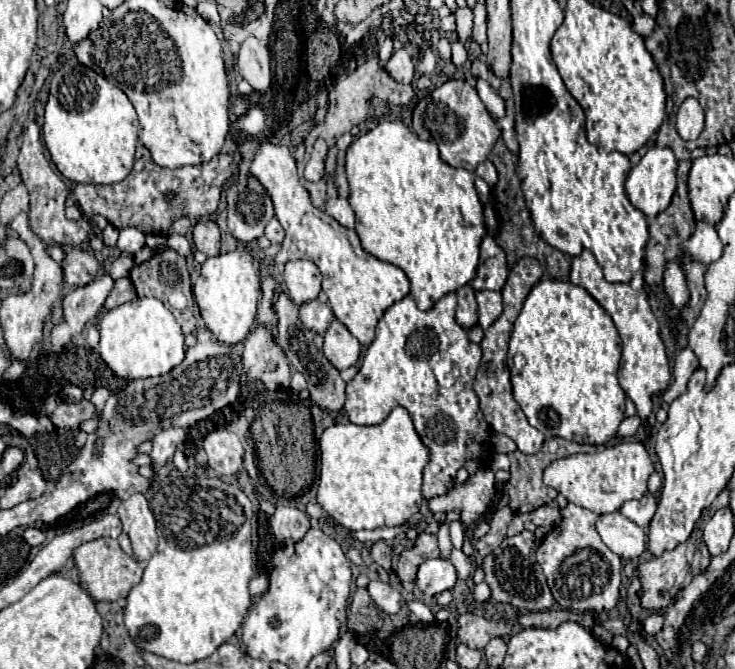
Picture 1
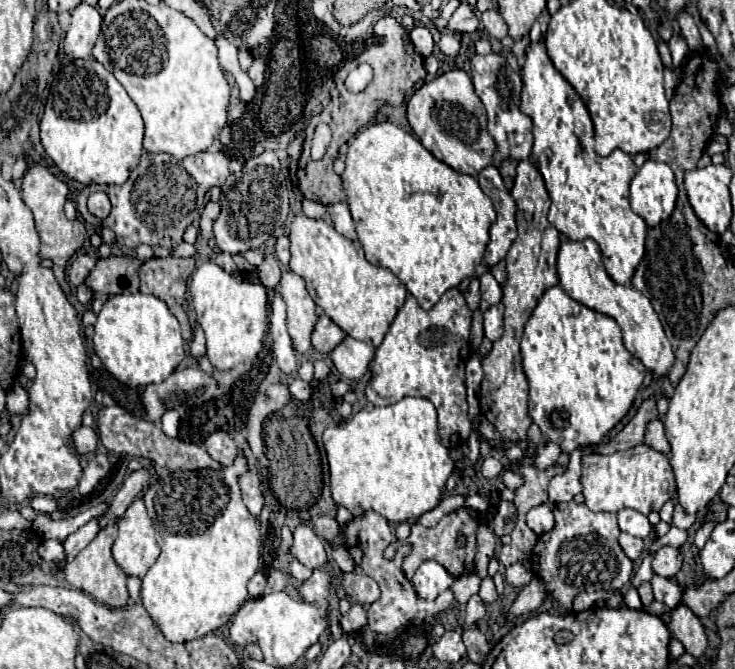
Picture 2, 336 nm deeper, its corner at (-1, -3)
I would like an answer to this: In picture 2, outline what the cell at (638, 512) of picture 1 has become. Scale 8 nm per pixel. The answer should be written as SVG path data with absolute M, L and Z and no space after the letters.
M621 510L617 514L619 528L635 538L647 538L653 532L653 526L649 524L645 514L639 514L637 510Z

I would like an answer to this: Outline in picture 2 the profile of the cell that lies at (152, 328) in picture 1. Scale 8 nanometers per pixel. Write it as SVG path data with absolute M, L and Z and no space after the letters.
M141 292L109 296L97 314L93 350L119 382L133 388L163 382L185 356L177 318L163 300Z

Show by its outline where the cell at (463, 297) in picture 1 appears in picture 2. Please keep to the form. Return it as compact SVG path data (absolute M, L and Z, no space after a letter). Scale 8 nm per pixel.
M471 278L471 284L465 290L465 300L467 300L467 306L469 306L471 312L475 312L479 308L479 300L481 300L481 296L479 296L479 278Z

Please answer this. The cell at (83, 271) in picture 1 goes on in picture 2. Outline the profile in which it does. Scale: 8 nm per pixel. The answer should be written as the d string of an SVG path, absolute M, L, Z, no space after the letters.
M109 256L109 258L99 258L91 274L87 276L85 284L99 294L131 294L139 290L139 266L143 262L133 258L133 256Z

